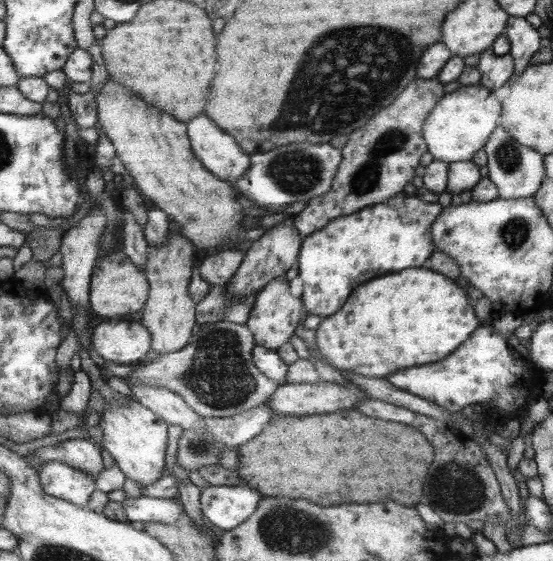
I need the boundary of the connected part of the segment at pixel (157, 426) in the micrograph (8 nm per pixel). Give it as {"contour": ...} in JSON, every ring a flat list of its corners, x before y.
{"contour":[[129,402,100,413,97,425,102,432,102,446,110,452,116,466,125,477,140,483,141,488,160,481,166,465,166,446,169,424,140,402]]}

